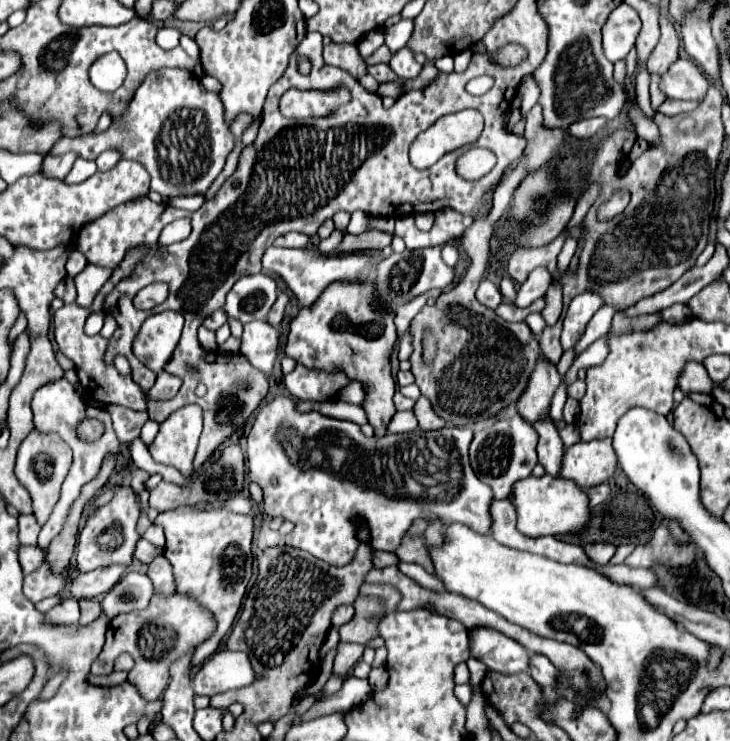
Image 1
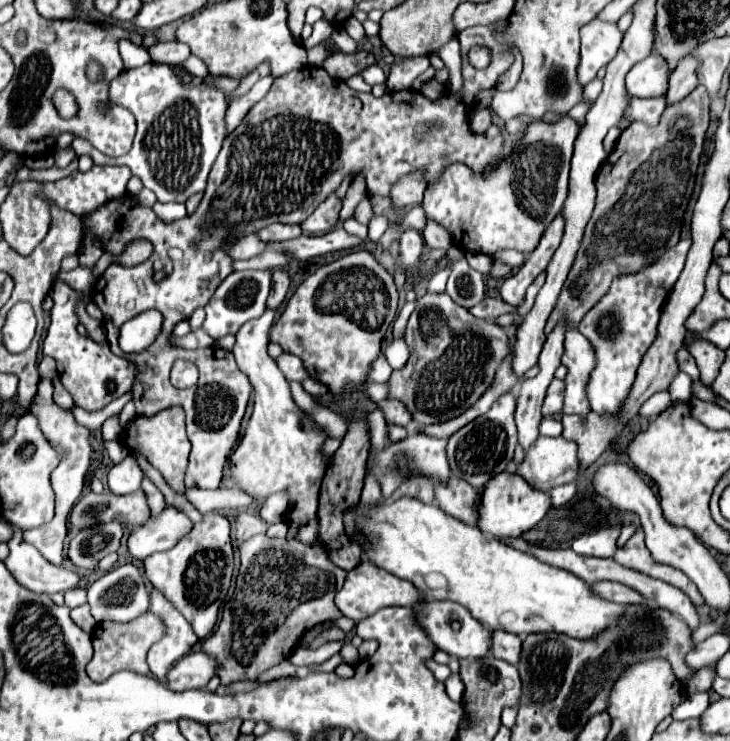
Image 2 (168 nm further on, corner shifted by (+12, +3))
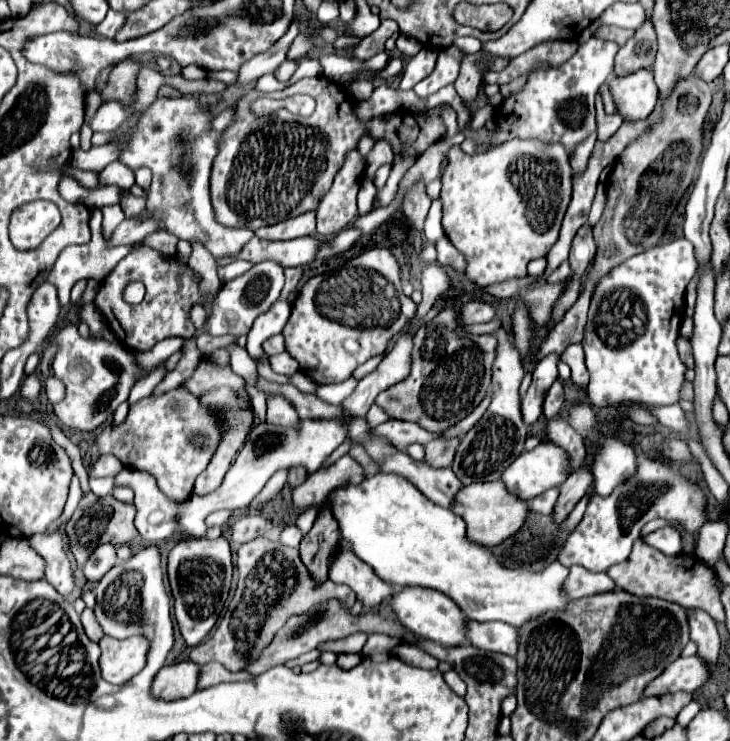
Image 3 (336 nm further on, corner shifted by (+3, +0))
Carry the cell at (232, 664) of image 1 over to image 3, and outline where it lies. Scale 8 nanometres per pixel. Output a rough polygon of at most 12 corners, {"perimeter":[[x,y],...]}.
{"perimeter":[[191,660],[163,666],[153,694],[187,698],[197,690],[201,666]]}

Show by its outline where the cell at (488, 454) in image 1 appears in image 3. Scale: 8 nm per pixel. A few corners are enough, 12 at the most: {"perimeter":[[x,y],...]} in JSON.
{"perimeter":[[497,330],[493,402],[457,448],[469,486],[499,480],[523,452],[525,370]]}

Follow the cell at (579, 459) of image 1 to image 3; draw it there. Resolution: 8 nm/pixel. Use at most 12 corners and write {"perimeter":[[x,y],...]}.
{"perimeter":[[541,442],[501,476],[523,500],[569,476],[561,446]]}

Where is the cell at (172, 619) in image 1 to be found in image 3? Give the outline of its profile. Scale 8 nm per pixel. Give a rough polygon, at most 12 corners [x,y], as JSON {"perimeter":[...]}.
{"perimeter":[[103,636],[101,674],[123,684],[143,670],[149,640]]}

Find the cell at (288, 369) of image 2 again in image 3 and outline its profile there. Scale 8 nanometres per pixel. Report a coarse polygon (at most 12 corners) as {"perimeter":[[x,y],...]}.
{"perimeter":[[287,352],[271,356],[277,374],[291,376],[299,372],[297,360]]}

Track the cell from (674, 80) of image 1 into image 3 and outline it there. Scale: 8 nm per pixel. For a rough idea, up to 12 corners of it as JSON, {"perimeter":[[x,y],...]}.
{"perimeter":[[651,68],[609,86],[623,118],[653,112],[659,88]]}

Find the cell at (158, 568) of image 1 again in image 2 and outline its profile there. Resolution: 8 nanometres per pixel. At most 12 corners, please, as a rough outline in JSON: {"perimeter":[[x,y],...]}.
{"perimeter":[[154,589],[150,611],[164,637],[148,651],[154,677],[190,653],[198,639],[188,621]]}

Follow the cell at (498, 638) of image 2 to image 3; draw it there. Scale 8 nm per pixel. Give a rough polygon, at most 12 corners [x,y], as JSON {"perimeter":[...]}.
{"perimeter":[[469,620],[471,644],[515,656],[519,632],[505,622]]}

